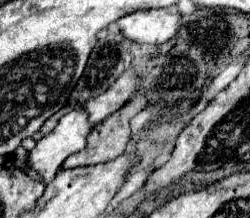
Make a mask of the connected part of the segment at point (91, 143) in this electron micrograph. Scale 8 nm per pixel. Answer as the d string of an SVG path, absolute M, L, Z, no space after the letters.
M135 94L125 106L121 106L113 116L105 118L101 124L97 124L89 138L87 146L69 156L63 164L63 168L75 168L75 166L89 166L89 164L99 164L99 162L109 162L123 154L125 144L131 136L129 130L129 120L137 116L141 110L147 108L147 98L145 94Z

